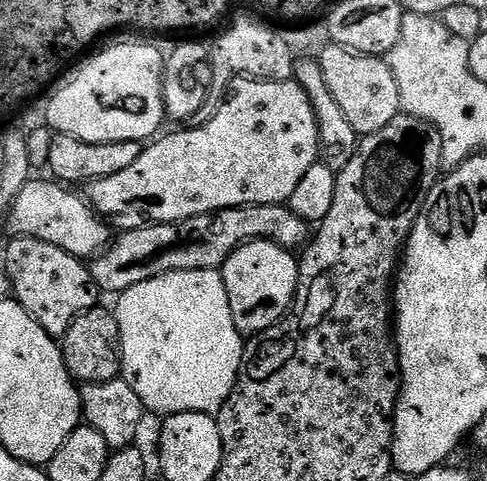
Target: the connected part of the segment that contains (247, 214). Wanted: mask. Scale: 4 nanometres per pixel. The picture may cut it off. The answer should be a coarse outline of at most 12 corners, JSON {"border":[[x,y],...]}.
{"border":[[287,204],[219,209],[119,234],[91,258],[101,294],[220,269],[248,241],[293,251]]}

